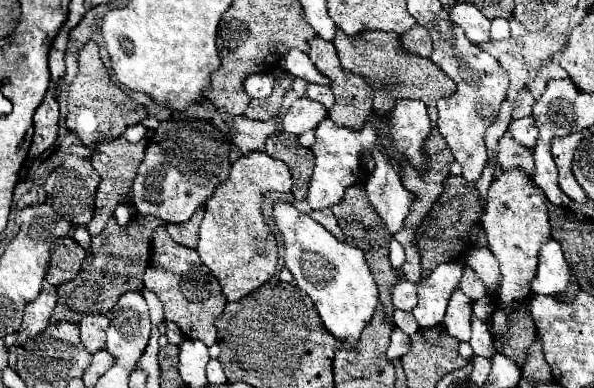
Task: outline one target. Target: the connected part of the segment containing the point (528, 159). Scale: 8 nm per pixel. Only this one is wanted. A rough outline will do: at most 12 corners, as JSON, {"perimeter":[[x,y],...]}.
{"perimeter":[[509,136],[499,140],[499,166],[535,172],[531,150]]}

